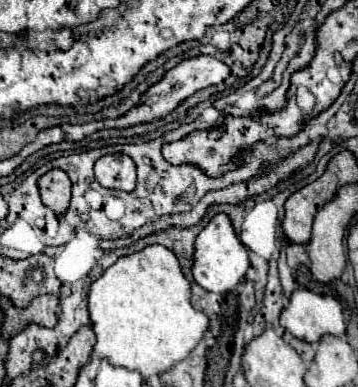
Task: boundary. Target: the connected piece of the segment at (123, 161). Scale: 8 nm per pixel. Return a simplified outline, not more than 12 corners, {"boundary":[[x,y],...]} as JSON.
{"boundary":[[125,153],[95,161],[107,189],[133,191],[135,163]]}

